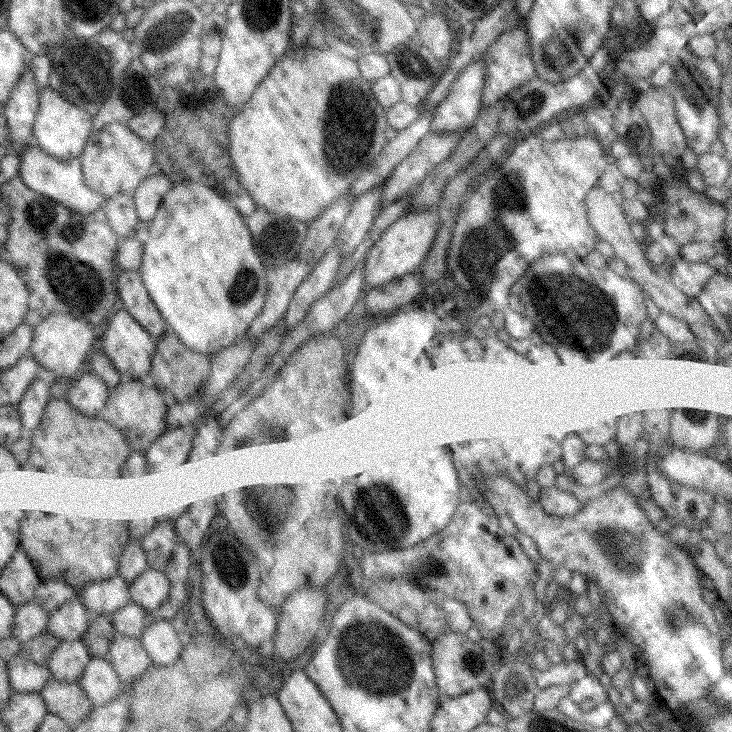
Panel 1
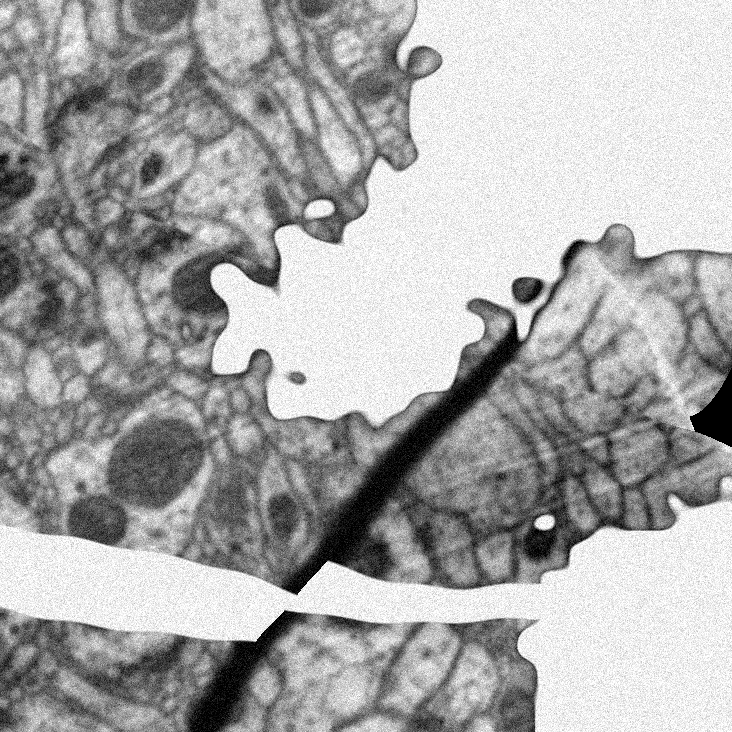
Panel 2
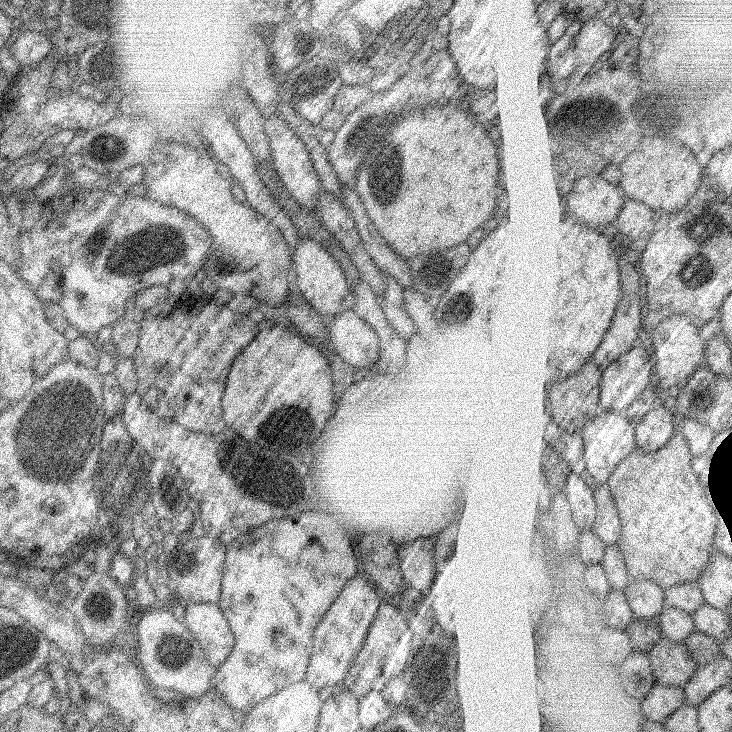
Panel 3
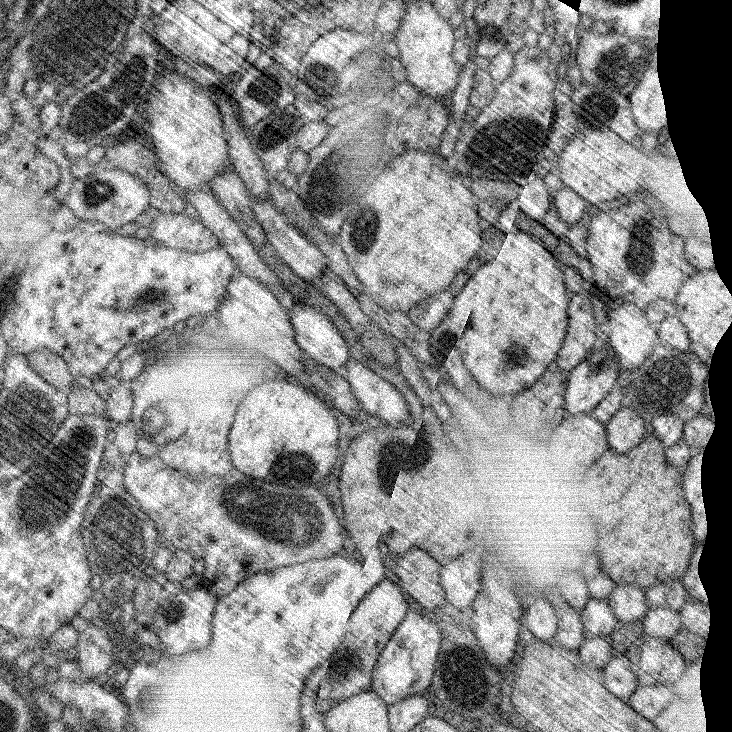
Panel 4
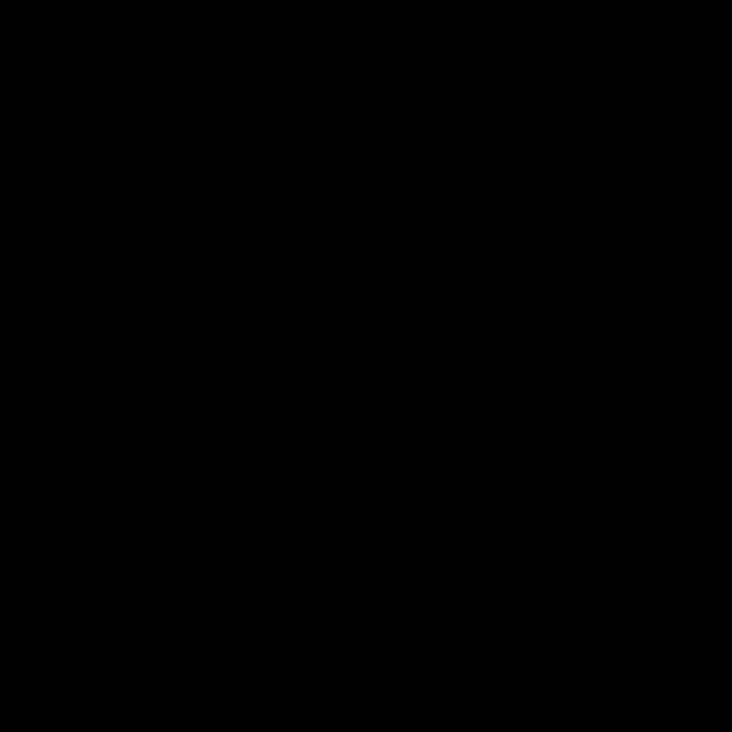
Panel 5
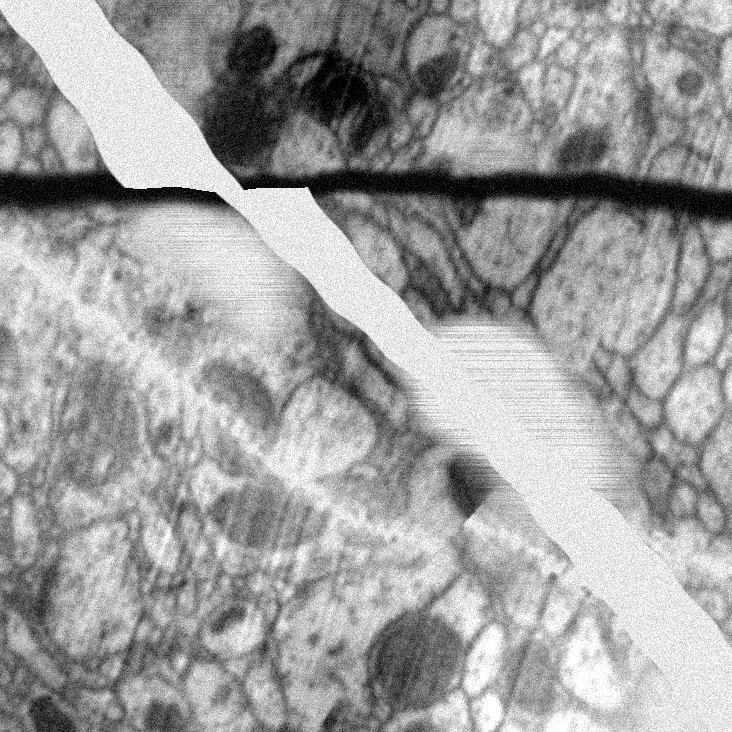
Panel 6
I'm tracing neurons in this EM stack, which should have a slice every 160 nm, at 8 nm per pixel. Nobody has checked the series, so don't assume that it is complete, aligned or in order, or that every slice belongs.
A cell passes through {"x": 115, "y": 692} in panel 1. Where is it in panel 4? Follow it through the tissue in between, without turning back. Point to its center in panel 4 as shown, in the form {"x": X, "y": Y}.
{"x": 619, "y": 678}

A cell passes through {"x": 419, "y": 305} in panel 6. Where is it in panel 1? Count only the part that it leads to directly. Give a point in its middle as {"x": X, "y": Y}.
{"x": 400, "y": 251}

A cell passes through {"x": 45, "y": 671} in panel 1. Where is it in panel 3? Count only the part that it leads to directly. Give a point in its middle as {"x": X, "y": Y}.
{"x": 717, "y": 675}

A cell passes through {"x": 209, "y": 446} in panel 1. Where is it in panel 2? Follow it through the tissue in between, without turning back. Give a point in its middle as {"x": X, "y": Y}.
{"x": 579, "y": 512}

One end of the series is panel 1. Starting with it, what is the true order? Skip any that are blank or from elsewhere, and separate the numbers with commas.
1, 2, 3, 4, 6

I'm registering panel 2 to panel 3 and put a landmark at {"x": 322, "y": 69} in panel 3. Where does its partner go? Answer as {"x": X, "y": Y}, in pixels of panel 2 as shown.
{"x": 373, "y": 82}

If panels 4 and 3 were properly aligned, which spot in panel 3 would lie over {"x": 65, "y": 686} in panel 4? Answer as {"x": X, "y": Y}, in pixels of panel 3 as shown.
{"x": 70, "y": 626}

